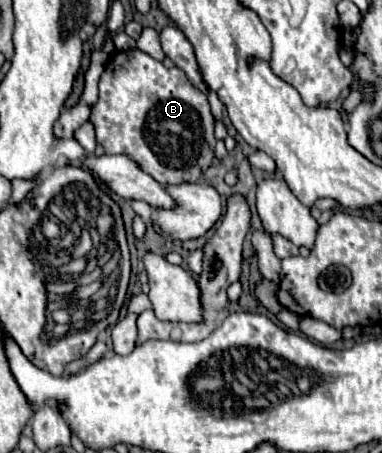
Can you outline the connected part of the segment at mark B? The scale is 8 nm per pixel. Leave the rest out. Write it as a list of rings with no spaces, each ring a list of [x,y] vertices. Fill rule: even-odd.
[[[141,50],[115,52],[99,80],[99,102],[91,110],[91,120],[97,132],[97,142],[103,144],[105,154],[125,154],[143,172],[153,176],[159,184],[199,182],[203,172],[211,166],[215,154],[213,114],[207,96],[191,84],[181,68],[167,68],[159,60]]]

